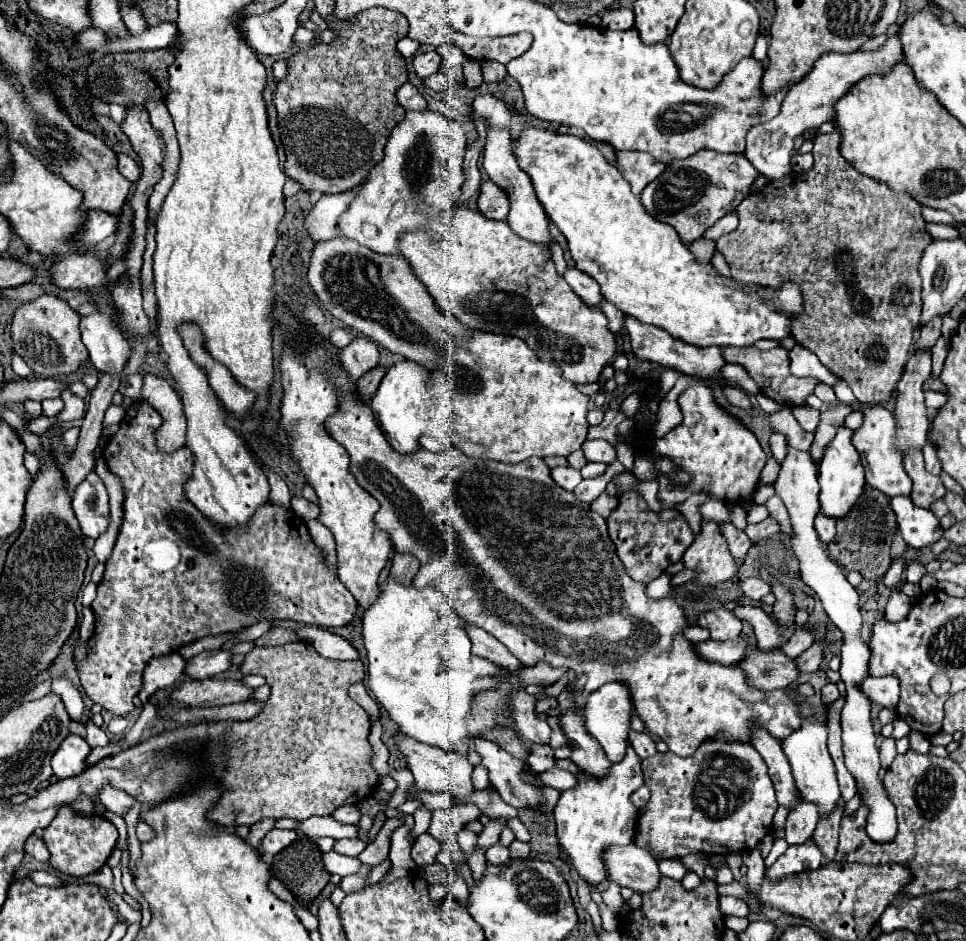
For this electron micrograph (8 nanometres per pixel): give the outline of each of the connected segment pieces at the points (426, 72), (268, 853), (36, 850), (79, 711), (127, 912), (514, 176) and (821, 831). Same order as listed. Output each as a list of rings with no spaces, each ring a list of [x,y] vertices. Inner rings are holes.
[[[436,50],[414,56],[414,70],[416,70],[418,78],[424,78],[424,76],[430,76],[430,74],[438,72],[440,64],[442,64],[442,58]]]
[[[270,830],[264,840],[262,840],[262,848],[260,854],[264,858],[272,858],[274,854],[278,854],[280,850],[284,850],[286,846],[290,846],[292,842],[298,840],[298,834],[294,830]]]
[[[32,834],[32,836],[26,840],[26,852],[28,852],[30,856],[34,856],[36,860],[40,860],[40,862],[48,862],[48,860],[50,860],[50,852],[48,852],[44,840],[38,838],[36,834]]]
[[[56,676],[52,678],[52,692],[56,692],[64,704],[66,704],[66,710],[70,714],[72,720],[82,720],[84,716],[84,702],[82,702],[82,694],[80,690],[66,678],[66,676]]]
[[[107,891],[108,898],[112,900],[118,910],[118,914],[120,918],[127,920],[130,924],[140,922],[141,921],[141,912],[136,911],[131,908],[119,895],[117,895],[114,891]]]
[[[478,94],[476,100],[472,102],[472,110],[476,110],[478,114],[486,116],[490,120],[490,132],[488,132],[488,144],[486,144],[486,150],[484,150],[484,168],[490,176],[490,180],[494,184],[498,184],[508,200],[510,200],[510,212],[508,212],[508,218],[506,222],[510,224],[510,228],[530,240],[530,242],[536,242],[536,244],[542,244],[542,246],[548,246],[550,248],[550,242],[552,242],[552,236],[550,236],[550,222],[534,194],[534,188],[532,188],[532,182],[528,182],[528,176],[520,170],[516,158],[512,156],[512,138],[510,138],[510,120],[512,120],[512,112],[506,108],[506,104],[502,100],[498,100],[496,96],[492,94]]]
[[[840,800],[840,806],[834,810],[834,814],[828,818],[822,818],[812,834],[812,840],[816,840],[816,846],[820,846],[820,852],[828,862],[834,860],[834,854],[838,848],[838,828],[840,828],[842,810],[844,810],[844,802]]]

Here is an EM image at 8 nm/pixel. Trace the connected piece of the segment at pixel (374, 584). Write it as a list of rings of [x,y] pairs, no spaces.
[[[286,348],[282,352],[282,360],[280,360],[280,372],[282,372],[282,388],[284,388],[284,394],[282,394],[282,424],[284,428],[288,430],[290,434],[290,450],[292,450],[292,456],[296,460],[296,466],[298,466],[298,472],[302,472],[308,480],[308,484],[316,490],[318,498],[320,498],[320,522],[330,528],[330,532],[334,534],[334,540],[336,540],[336,556],[338,556],[338,578],[340,582],[352,592],[354,600],[358,602],[358,606],[362,606],[364,610],[378,598],[378,576],[380,572],[384,570],[384,566],[388,564],[388,556],[390,556],[390,550],[392,550],[392,544],[388,542],[388,534],[380,532],[376,528],[376,524],[372,522],[374,520],[374,514],[376,510],[380,508],[378,502],[364,490],[358,486],[358,482],[354,480],[354,476],[350,474],[350,458],[348,458],[348,452],[344,446],[336,444],[330,434],[324,430],[324,420],[336,412],[338,408],[338,396],[336,396],[336,390],[332,386],[332,382],[326,378],[324,370],[308,370],[304,368],[302,360],[290,350]]]

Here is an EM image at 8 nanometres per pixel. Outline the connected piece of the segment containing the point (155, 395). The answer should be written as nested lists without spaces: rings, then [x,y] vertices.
[[[152,374],[144,376],[142,398],[162,414],[162,426],[156,430],[156,442],[164,450],[176,450],[186,442],[186,418],[182,402],[172,386]]]

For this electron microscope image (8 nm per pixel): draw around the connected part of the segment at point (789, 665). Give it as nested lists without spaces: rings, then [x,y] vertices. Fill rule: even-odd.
[[[752,650],[738,666],[748,674],[748,684],[758,690],[788,688],[800,676],[796,662],[784,656],[782,650],[774,650],[772,654]]]

